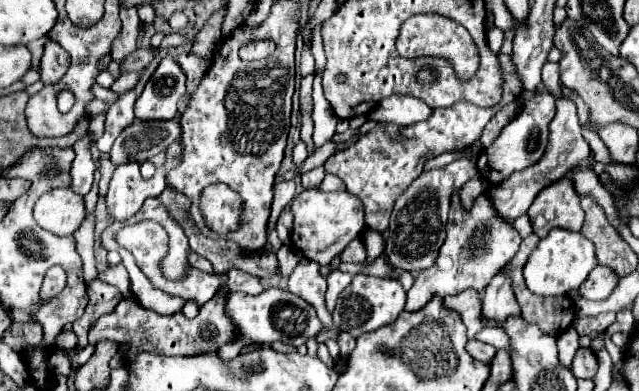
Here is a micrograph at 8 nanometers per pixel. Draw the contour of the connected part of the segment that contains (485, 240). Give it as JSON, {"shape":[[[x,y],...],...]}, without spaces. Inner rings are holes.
{"shape":[[[459,192],[451,196],[451,210],[449,210],[449,222],[445,226],[447,238],[439,250],[437,262],[423,270],[421,276],[415,276],[413,288],[407,292],[407,312],[419,312],[433,296],[445,298],[451,294],[459,294],[463,290],[477,290],[483,292],[485,286],[491,282],[491,278],[517,254],[521,236],[511,226],[505,224],[505,220],[497,220],[493,216],[493,208],[489,208],[489,200],[485,196],[479,196],[473,210],[465,212],[459,200]]]}

